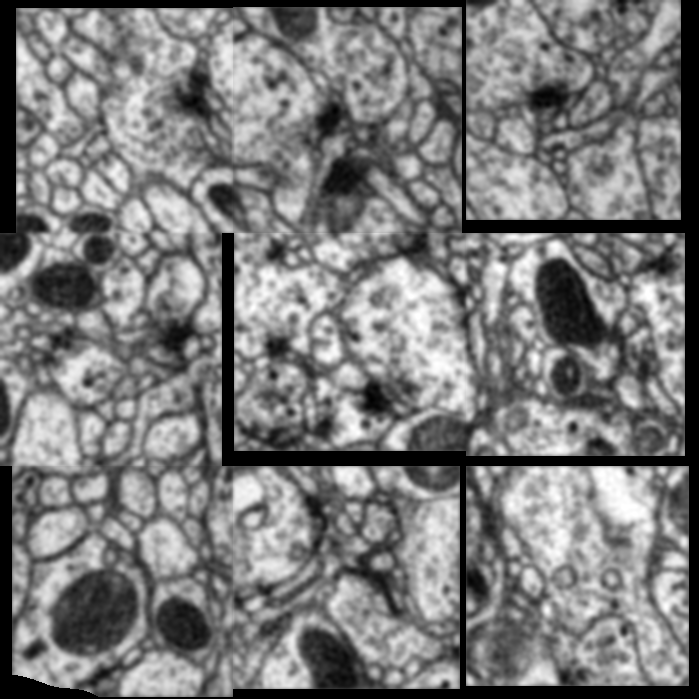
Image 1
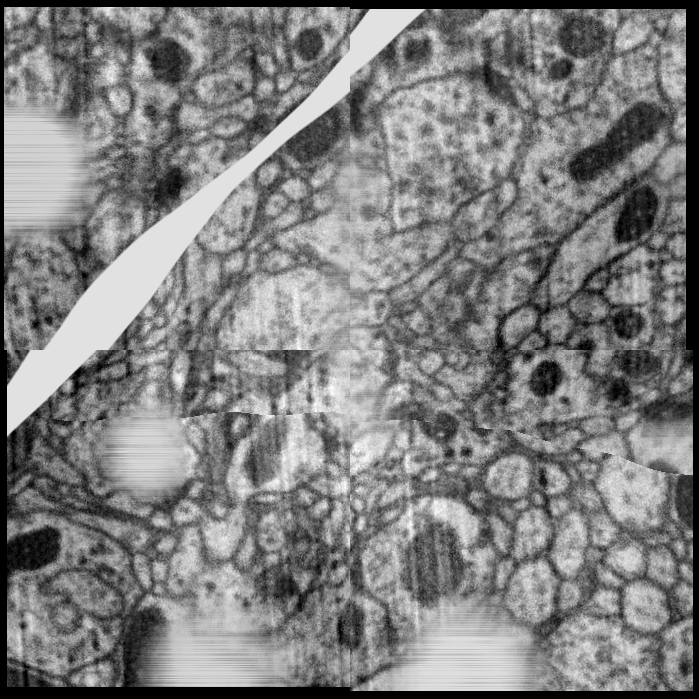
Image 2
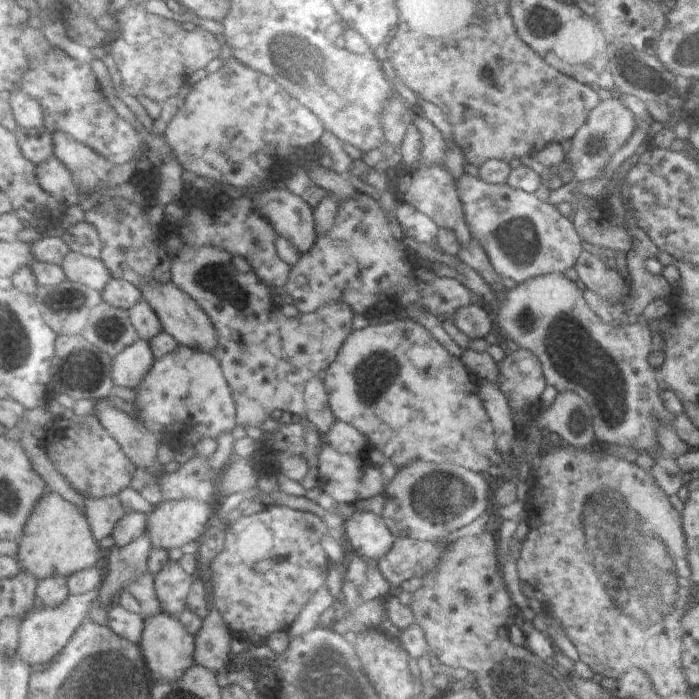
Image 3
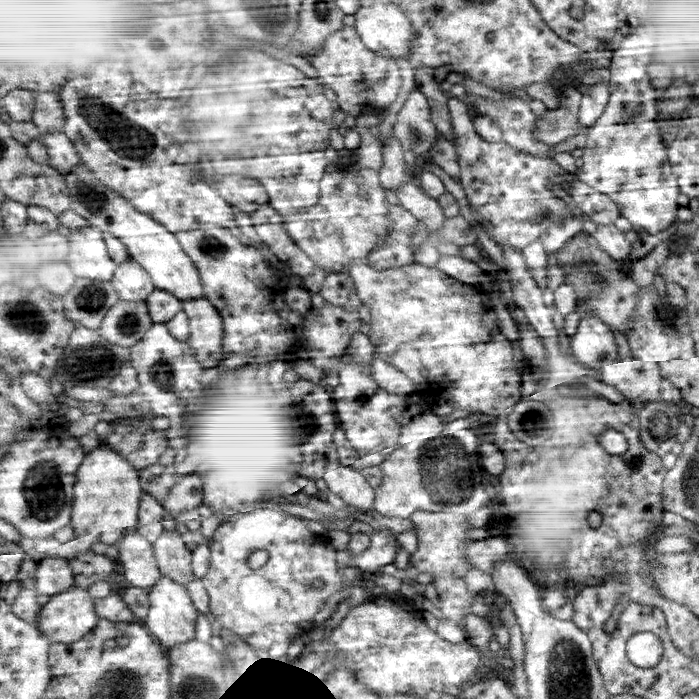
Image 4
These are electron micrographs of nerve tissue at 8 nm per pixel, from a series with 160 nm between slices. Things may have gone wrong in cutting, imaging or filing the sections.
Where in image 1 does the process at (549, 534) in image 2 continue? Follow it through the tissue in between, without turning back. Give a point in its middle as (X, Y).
(173, 492)

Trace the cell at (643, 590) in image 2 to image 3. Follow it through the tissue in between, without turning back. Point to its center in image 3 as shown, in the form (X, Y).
(41, 635)

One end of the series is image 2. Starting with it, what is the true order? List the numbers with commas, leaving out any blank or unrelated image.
2, 4, 1, 3

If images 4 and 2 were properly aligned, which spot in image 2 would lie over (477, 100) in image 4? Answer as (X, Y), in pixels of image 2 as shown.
(242, 89)

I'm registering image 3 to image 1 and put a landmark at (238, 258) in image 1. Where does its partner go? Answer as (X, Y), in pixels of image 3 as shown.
(234, 314)

